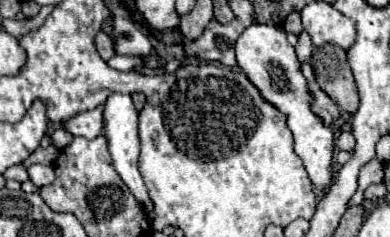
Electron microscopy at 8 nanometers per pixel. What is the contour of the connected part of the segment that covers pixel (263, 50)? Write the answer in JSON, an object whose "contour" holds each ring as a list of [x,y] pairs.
{"contour":[[[253,23],[237,39],[235,51],[237,51],[237,63],[245,71],[245,75],[251,79],[251,83],[261,91],[261,95],[269,103],[273,103],[279,111],[287,115],[287,125],[295,137],[295,153],[301,157],[311,183],[319,189],[325,189],[333,179],[333,173],[331,173],[333,133],[311,111],[311,93],[301,73],[295,49],[287,43],[287,33],[279,27]]]}

